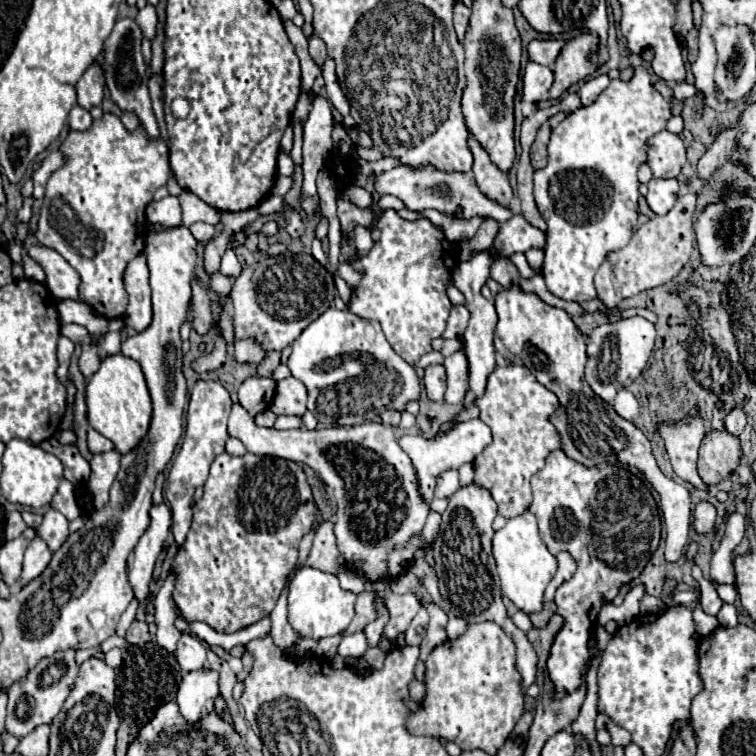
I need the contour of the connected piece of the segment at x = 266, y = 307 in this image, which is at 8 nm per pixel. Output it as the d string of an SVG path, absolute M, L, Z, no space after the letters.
M286 252L284 256L260 258L244 268L232 286L234 338L254 338L264 350L284 350L312 320L332 306L334 292L332 274L310 254Z

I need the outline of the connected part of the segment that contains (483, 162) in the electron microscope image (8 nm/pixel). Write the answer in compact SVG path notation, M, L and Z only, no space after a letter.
M470 136L470 150L474 154L474 180L480 188L480 192L484 192L490 200L498 202L500 206L508 208L510 200L514 196L508 176L492 164L486 150L472 136Z

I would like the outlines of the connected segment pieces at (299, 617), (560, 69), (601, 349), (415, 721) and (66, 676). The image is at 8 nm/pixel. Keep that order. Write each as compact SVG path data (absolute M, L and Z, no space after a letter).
M304 566L290 584L288 596L288 622L296 634L306 638L320 640L324 636L336 636L348 628L354 618L354 602L356 594L342 590L338 578L334 574L322 572L312 566Z
M580 34L572 38L554 64L554 84L550 98L560 98L572 84L590 76L604 62L608 62L608 48L598 36Z
M632 316L618 322L606 322L592 330L588 336L588 362L586 362L586 382L592 392L604 402L612 402L614 396L630 386L644 370L652 350L654 350L654 324L646 318Z
M492 622L468 624L468 630L462 636L436 646L426 660L424 684L424 702L408 714L408 732L446 738L456 742L462 750L484 750L488 754L496 754L524 714L524 694L520 692L520 674L516 670L516 646L512 638Z
M74 650L56 652L54 656L40 660L38 666L28 672L28 676L24 676L22 680L14 682L8 688L6 732L16 738L24 738L36 726L50 724L54 720L54 716L60 712L76 676L78 676L78 664L74 662Z

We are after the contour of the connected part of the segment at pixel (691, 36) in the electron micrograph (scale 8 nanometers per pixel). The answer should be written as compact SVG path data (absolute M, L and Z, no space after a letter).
M692 28L688 34L686 34L686 46L688 46L688 62L692 64L698 56L698 28Z

